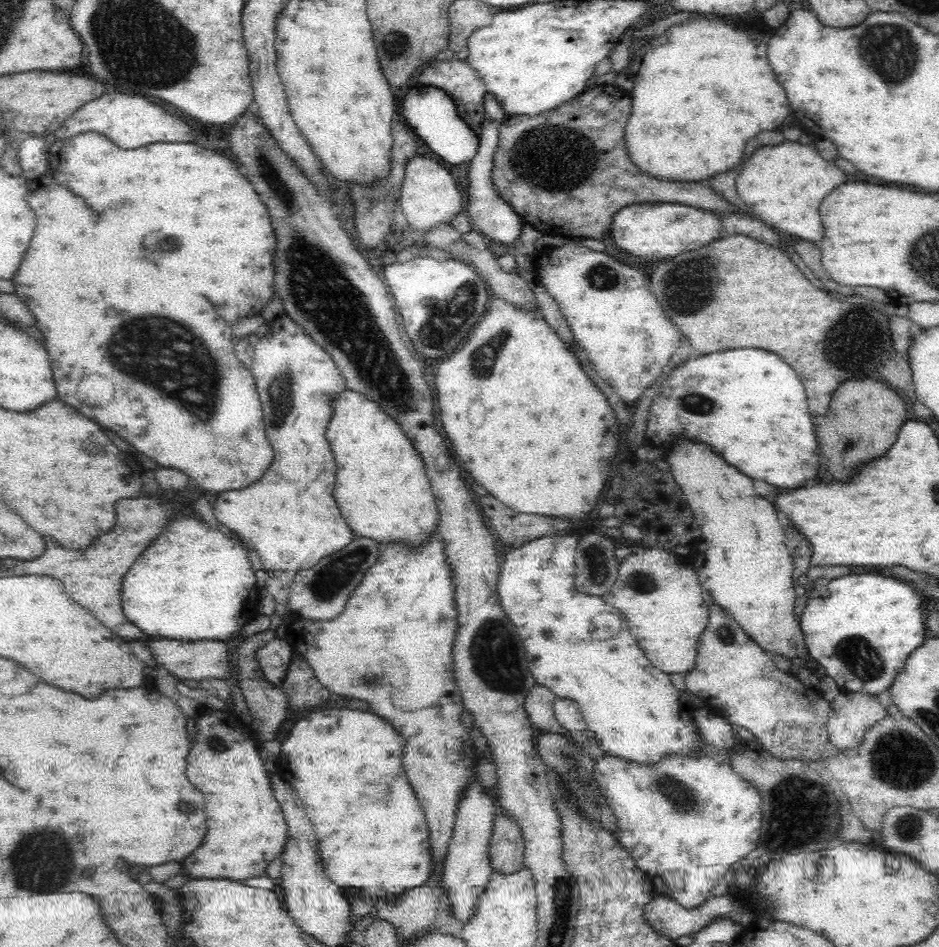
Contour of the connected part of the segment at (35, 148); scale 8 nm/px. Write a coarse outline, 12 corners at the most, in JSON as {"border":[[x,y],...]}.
{"border":[[30,134],[17,151],[29,181],[49,172],[48,151]]}

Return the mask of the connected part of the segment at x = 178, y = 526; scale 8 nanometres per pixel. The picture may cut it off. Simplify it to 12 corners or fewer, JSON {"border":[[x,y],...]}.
{"border":[[178,518],[124,576],[150,636],[235,640],[258,592],[238,540]]}

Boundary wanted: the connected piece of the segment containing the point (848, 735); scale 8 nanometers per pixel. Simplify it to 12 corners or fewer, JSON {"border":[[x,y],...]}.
{"border":[[841,691],[828,714],[830,747],[864,746],[886,714],[875,695]]}

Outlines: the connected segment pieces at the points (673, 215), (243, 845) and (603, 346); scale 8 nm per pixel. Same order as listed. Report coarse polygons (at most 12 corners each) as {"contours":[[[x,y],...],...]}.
{"contours":[[[674,201],[622,206],[608,241],[672,258],[720,238],[717,213]],[[226,711],[197,720],[188,780],[208,832],[189,879],[264,876],[288,840],[268,772]],[[576,243],[535,262],[625,404],[682,335],[640,271]]]}

